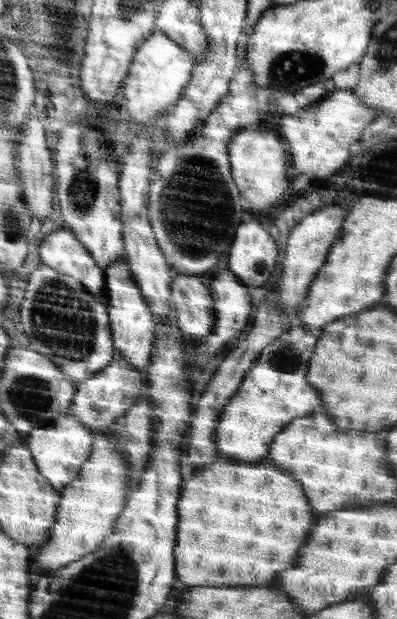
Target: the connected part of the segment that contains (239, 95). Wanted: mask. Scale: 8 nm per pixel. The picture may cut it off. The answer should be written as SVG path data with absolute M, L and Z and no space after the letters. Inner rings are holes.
M247 49L239 50L240 64L237 65L237 74L231 78L229 93L222 98L218 106L211 112L204 126L192 133L190 139L164 151L159 157L158 168L151 173L148 193L147 211L157 245L169 265L177 274L199 275L207 269L215 269L213 265L219 261L221 253L230 249L233 243L233 235L237 225L241 225L243 209L239 205L239 191L232 177L231 161L229 156L229 143L234 135L245 129L249 124L261 124L257 121L259 107L255 99L256 75L247 61Z

